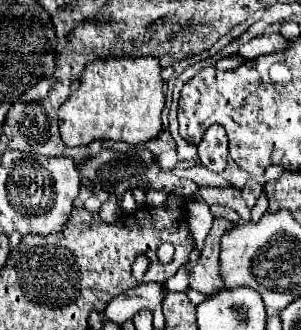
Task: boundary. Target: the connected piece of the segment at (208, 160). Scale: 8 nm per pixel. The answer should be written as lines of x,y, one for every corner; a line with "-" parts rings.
212,125
206,133
204,139
198,145
198,157
202,165
210,171
222,171
228,161
228,141
226,141
226,131
220,125

